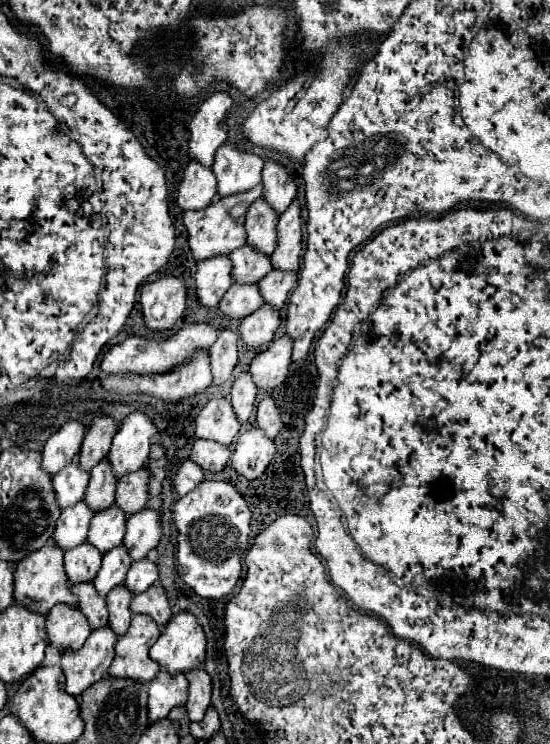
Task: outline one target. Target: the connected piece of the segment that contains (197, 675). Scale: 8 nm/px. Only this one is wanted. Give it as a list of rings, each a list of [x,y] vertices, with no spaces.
[[[197,668],[195,672],[187,672],[189,682],[189,700],[185,704],[187,716],[191,722],[199,722],[205,716],[205,710],[211,702],[211,678],[203,668]]]

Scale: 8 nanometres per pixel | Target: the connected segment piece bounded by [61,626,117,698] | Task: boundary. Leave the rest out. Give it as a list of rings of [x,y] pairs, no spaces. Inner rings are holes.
[[[99,628],[93,632],[85,644],[75,652],[65,652],[61,660],[61,670],[67,678],[65,692],[79,698],[89,686],[107,676],[107,668],[113,662],[113,646],[117,638],[111,628]]]

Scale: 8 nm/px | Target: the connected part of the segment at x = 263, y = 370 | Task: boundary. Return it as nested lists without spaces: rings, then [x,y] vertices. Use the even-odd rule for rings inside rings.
[[[281,336],[269,348],[265,348],[261,354],[253,358],[249,372],[253,376],[255,386],[261,392],[269,392],[287,378],[289,364],[291,364],[291,340],[287,340],[287,336]]]

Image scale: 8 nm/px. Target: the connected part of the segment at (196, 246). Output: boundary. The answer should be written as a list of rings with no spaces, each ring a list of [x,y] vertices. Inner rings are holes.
[[[259,186],[243,196],[227,196],[227,200],[215,200],[207,210],[189,210],[183,214],[183,226],[187,228],[187,242],[195,260],[209,260],[215,256],[229,256],[235,248],[245,244],[243,240],[243,216],[247,208],[259,198]]]

